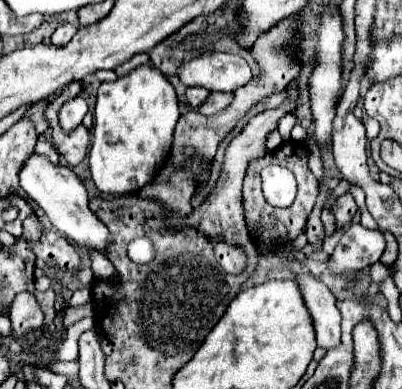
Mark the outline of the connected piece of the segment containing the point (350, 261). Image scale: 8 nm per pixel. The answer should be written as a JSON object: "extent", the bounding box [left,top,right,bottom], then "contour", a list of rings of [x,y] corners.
{"extent":[329,224,385,276],"contour":[[[351,224],[333,254],[329,256],[329,272],[335,276],[363,270],[375,264],[385,250],[381,230],[367,230],[361,224]]]}

